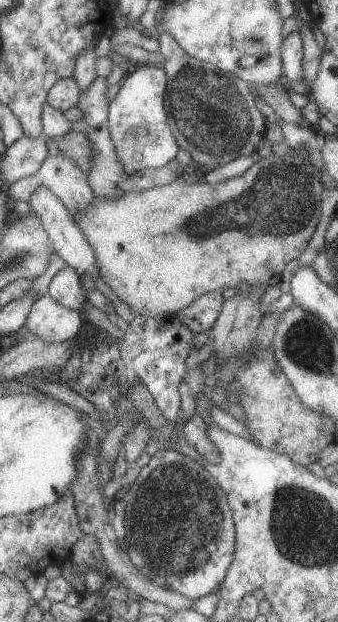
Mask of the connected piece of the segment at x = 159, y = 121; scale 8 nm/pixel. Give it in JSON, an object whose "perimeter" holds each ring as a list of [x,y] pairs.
{"perimeter":[[[140,65],[121,81],[120,90],[108,103],[108,130],[115,148],[118,160],[123,164],[125,171],[130,175],[143,171],[145,168],[160,168],[166,166],[179,153],[179,145],[169,125],[167,125],[167,110],[164,106],[166,96],[167,76],[161,65]]]}

